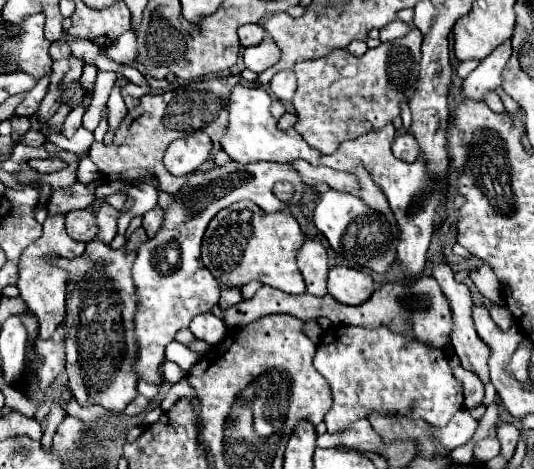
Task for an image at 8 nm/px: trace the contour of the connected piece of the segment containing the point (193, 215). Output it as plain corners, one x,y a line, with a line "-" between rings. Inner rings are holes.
230,162
222,168
216,166
210,172
194,172
186,176
186,184
174,196
174,204
166,212
160,232
156,234
156,238
138,248
138,256
132,268
140,300
134,318
138,338
138,358
134,364
134,372
140,378
160,384
164,378
158,374
158,366
164,362
164,350
174,340
174,334
182,328
188,328
188,322
192,322
196,314
206,314
212,310
212,306
218,304
220,284
216,278
212,278
212,274
200,260
202,236
208,222
222,208
240,200
250,200
266,212
280,212
290,204
298,204
302,200
304,188
304,180
300,178
300,174
296,174
296,170
292,170
292,164
276,162
-
278,180
288,180
294,184
296,194
292,202
284,204
272,194
272,186

